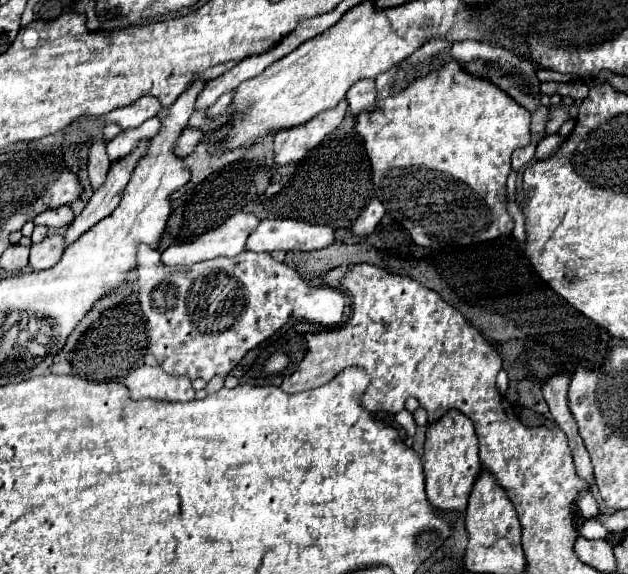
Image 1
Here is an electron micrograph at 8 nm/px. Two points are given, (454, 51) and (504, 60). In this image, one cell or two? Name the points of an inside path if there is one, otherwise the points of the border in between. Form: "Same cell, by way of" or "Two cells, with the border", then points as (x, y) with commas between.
Same cell, by way of (498, 52)

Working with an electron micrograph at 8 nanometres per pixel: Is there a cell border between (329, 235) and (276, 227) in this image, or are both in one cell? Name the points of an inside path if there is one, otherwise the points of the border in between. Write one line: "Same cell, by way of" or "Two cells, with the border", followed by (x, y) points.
Same cell, by way of (302, 234)

